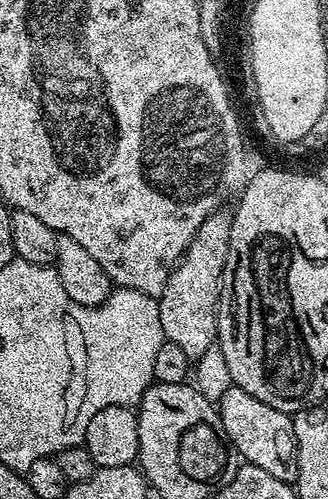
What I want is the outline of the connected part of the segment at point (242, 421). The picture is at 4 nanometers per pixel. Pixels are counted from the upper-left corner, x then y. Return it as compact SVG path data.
M235 387L228 389L218 402L220 422L224 434L237 454L254 467L262 467L262 471L270 471L278 479L291 482L296 468L296 430L292 425L293 418L281 409L262 403L262 399L254 399L246 391Z

